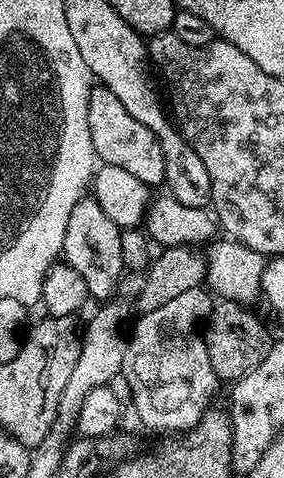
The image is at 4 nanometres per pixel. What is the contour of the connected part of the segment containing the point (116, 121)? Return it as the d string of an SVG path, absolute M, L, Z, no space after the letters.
M96 84L89 95L88 124L96 158L102 164L132 171L164 169L165 159L156 135L135 120L125 109L125 105L121 104L117 95L113 95L113 91L109 91L101 84Z

